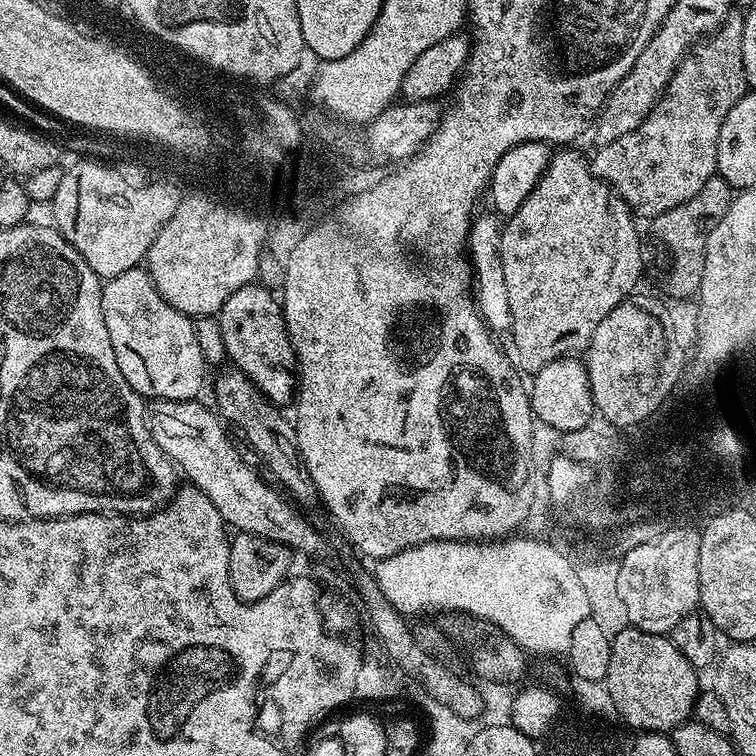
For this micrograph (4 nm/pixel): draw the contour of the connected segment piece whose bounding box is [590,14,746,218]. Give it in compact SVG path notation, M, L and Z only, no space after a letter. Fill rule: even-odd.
M729 15L727 22L718 31L699 41L677 66L663 96L654 106L654 110L650 110L642 126L638 126L636 132L622 134L618 142L603 145L599 149L600 153L591 157L593 174L610 185L613 193L637 217L661 216L666 210L694 198L694 194L698 194L698 190L706 186L709 178L717 175L718 134L722 134L722 122L726 122L726 114L730 114L730 110L744 97L746 91L742 70L743 25L743 15Z

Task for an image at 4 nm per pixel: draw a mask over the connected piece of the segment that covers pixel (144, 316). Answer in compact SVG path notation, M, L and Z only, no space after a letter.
M143 267L131 268L130 270L126 270L126 274L118 274L112 280L103 281L102 318L106 318L106 330L110 334L110 346L114 346L114 358L118 358L118 370L122 370L122 378L126 378L126 382L130 382L130 386L138 395L142 398L147 398L149 401L195 400L201 395L199 392L204 388L204 371L206 371L206 365L202 349L198 347L198 334L196 333L196 325L193 317L174 310L174 306L170 306L170 302L166 302L166 298L162 298L162 294L158 294L158 290L154 286L150 274Z

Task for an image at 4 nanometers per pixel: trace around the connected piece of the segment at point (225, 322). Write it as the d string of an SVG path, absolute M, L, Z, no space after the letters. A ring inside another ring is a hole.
M253 282L242 286L242 290L234 290L234 294L226 298L218 319L231 367L246 374L246 378L250 378L250 382L254 382L254 386L258 386L258 390L272 404L291 405L298 387L298 365L292 339L288 337L281 301L277 297L275 300L260 282Z

